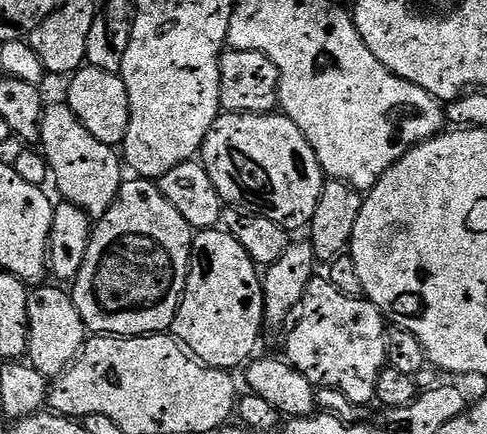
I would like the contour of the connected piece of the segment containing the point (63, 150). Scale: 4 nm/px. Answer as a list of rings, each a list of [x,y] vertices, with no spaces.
[[[48,106],[43,112],[43,120],[39,126],[39,142],[43,155],[47,159],[50,174],[55,179],[55,187],[66,202],[77,205],[92,221],[98,221],[115,202],[119,186],[125,178],[125,167],[121,155],[116,148],[97,141],[77,121],[70,107]]]

